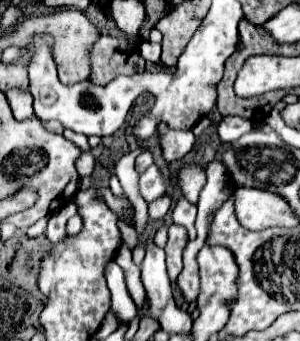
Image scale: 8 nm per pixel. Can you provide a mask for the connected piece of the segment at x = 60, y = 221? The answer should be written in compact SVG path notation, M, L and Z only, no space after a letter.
M66 201L58 211L54 211L54 213L50 215L48 227L46 227L46 231L44 231L44 235L46 235L46 239L48 239L50 243L58 243L60 239L66 237L66 223L71 215L78 213L76 207L78 207L78 205L76 205L74 201Z

